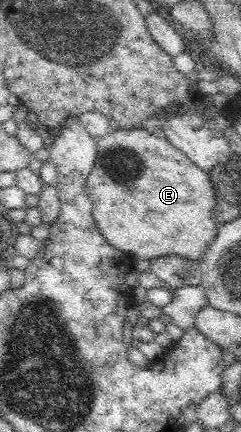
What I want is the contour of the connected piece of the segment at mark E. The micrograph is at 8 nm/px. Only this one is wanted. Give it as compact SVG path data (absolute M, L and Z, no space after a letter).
M116 127L113 133L107 133L101 137L95 137L97 142L97 157L93 166L93 170L86 182L86 194L92 203L92 214L101 232L101 235L109 244L115 248L127 253L130 259L157 259L157 257L169 257L169 255L180 255L189 261L199 264L201 257L205 255L205 249L209 247L209 243L217 237L217 223L212 216L213 208L216 204L216 193L211 183L210 173L204 171L194 165L182 152L174 145L171 145L165 137L156 133L150 133L145 128L121 129Z

